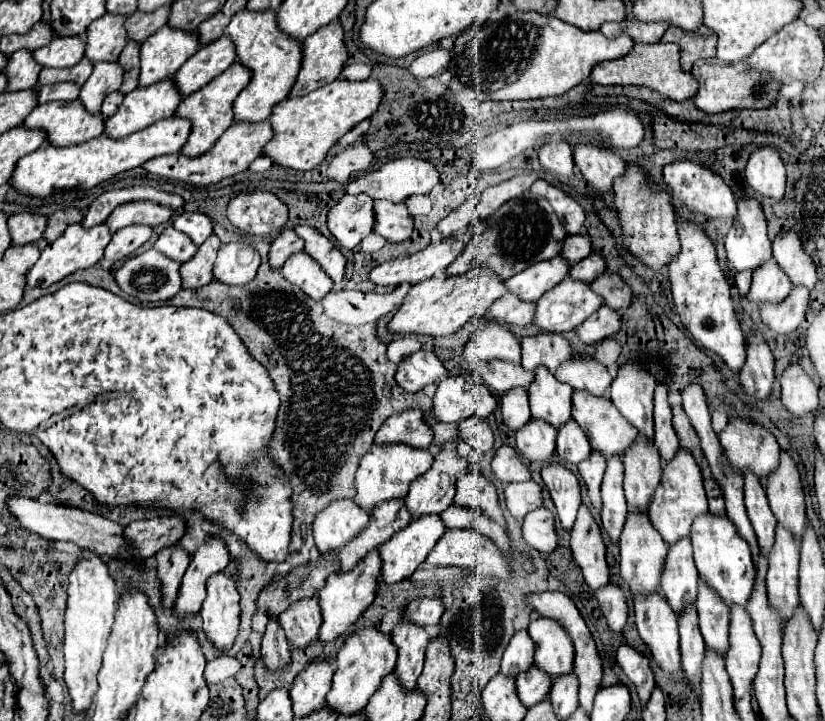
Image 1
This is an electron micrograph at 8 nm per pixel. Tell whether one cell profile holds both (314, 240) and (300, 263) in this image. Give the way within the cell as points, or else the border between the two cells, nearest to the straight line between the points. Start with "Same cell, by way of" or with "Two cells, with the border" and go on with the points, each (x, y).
Two cells, with the border (304, 251), (321, 265), (321, 268), (325, 270), (328, 277), (334, 283)

